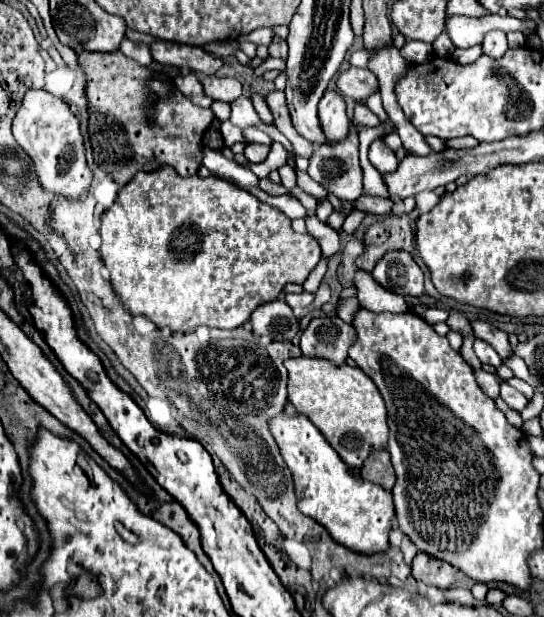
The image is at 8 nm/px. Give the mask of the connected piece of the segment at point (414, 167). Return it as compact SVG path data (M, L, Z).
M445 149L443 153L429 153L425 157L419 157L419 155L413 155L413 153L407 153L405 159L399 163L399 167L393 171L393 173L387 173L383 175L383 181L387 185L387 191L389 191L389 197L393 201L397 199L405 199L409 195L417 195L425 189L435 189L439 185L447 185L451 181L455 181L457 177L461 175L469 175L471 171L479 173L479 167L469 167L469 161L465 159L465 149Z

